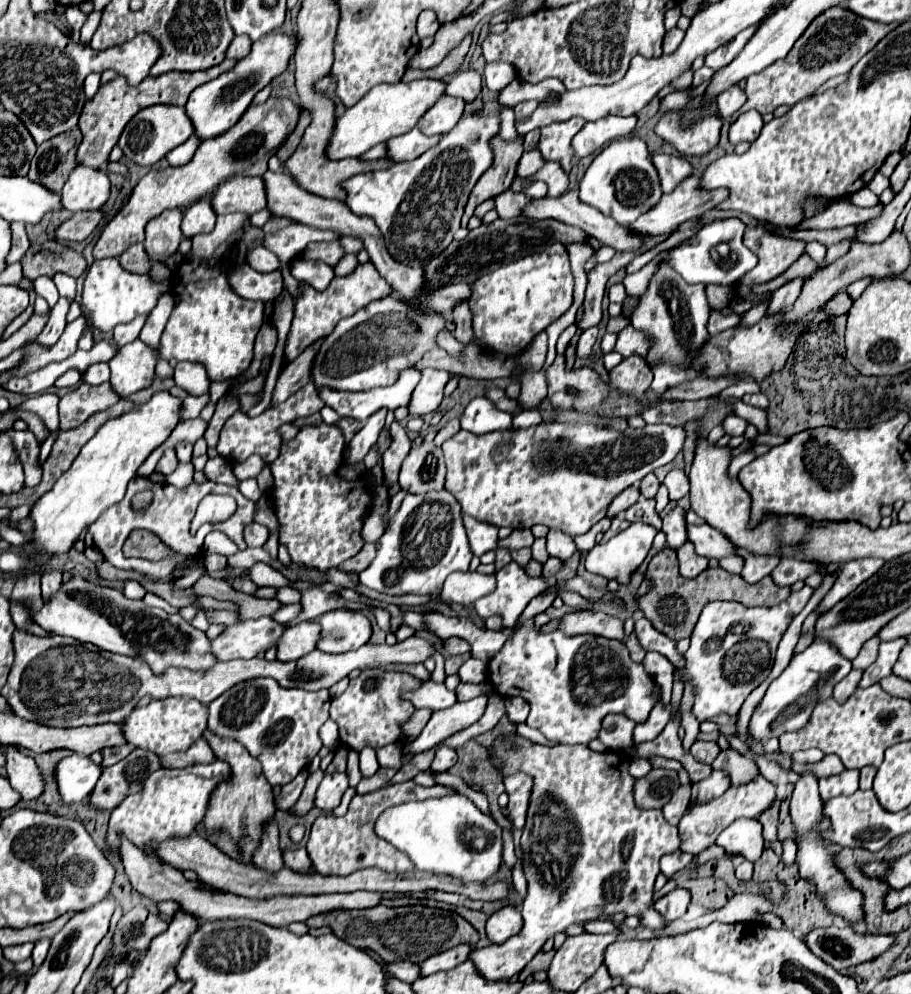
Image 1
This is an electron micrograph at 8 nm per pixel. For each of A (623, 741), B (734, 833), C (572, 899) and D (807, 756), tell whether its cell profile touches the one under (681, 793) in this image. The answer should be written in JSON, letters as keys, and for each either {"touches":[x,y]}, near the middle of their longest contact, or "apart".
{"A":"apart","B":"apart","C":{"touches":[667,820]},"D":"apart"}

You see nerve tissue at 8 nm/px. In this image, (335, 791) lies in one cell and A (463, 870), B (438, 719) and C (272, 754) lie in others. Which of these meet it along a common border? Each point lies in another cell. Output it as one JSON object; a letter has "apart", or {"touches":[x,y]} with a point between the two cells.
{"A":"apart","B":"apart","C":"apart"}

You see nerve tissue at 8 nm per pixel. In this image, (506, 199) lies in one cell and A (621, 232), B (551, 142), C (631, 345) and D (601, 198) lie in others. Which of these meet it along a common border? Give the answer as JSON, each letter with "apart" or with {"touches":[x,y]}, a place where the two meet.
{"A":{"touches":[523,206]},"B":"apart","C":"apart","D":"apart"}

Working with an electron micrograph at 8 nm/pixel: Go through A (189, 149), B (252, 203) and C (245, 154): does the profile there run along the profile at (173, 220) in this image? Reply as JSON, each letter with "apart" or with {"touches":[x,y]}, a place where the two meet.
{"A":"apart","B":"apart","C":{"touches":[153,218]}}

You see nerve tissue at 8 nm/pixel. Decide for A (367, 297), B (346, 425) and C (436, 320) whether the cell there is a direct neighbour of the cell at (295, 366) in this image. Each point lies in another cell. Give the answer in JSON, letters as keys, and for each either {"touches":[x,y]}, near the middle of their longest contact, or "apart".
{"A":{"touches":[303,351]},"B":"apart","C":{"touches":[312,361]}}

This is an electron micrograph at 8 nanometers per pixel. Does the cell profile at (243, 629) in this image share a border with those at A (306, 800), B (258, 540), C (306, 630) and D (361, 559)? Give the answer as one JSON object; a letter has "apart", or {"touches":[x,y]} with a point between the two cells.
{"A":"apart","B":"apart","C":{"touches":[280,636]},"D":"apart"}

